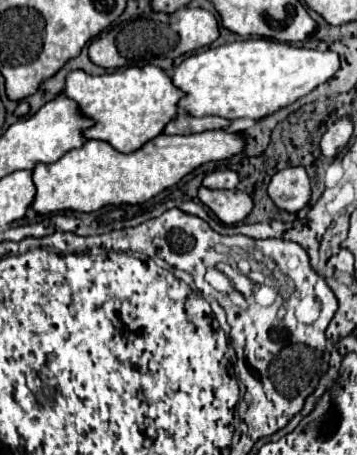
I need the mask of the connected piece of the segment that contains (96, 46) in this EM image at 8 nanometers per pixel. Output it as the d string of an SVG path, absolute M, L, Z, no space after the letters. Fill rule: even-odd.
M102 33L98 39L94 39L88 47L88 55L90 55L92 63L96 63L104 69L118 69L126 63L126 59L120 57L120 53L116 49L112 33Z

